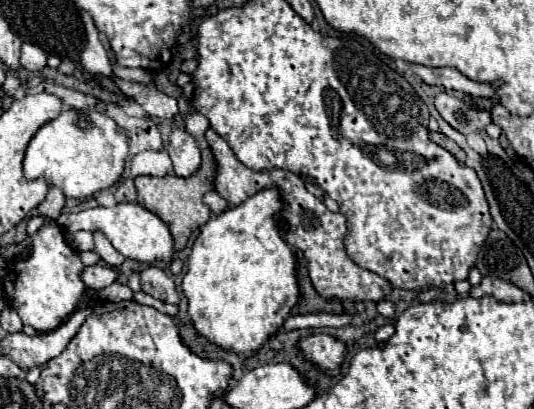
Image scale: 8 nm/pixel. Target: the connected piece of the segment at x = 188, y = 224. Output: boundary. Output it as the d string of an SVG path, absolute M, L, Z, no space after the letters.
M192 113L188 117L188 121L186 121L186 129L196 139L196 143L200 147L200 153L202 153L200 169L194 175L190 175L190 177L176 177L176 175L148 177L148 175L140 175L140 177L134 179L136 189L138 189L138 203L144 205L148 211L156 213L170 227L176 251L184 249L186 243L188 243L188 237L192 235L192 231L202 227L210 219L210 209L202 203L202 195L208 193L210 189L214 189L212 183L214 183L214 169L216 169L214 157L210 153L206 137L204 137L208 127L210 127L210 121L204 115L200 115L200 113Z

